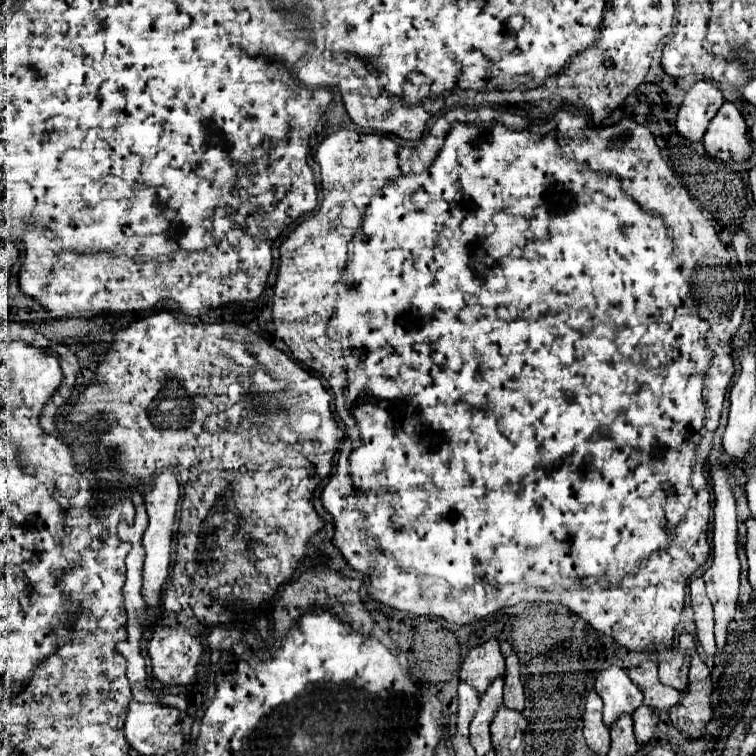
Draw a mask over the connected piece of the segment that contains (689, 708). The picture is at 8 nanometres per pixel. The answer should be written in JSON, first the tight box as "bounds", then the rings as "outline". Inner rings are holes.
{"bounds":[670,652,712,738],"outline":[[[692,652],[692,664],[690,664],[690,674],[688,674],[688,688],[682,692],[682,700],[670,708],[670,720],[674,726],[690,736],[690,738],[700,738],[704,734],[706,722],[712,718],[710,710],[710,692],[712,692],[712,682],[710,682],[710,670],[708,666],[700,660],[698,652]]]}

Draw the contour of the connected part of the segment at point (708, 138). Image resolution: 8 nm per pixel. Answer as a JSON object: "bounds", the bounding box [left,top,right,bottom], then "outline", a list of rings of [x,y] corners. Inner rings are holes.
{"bounds":[702,102,752,160],"outline":[[[724,102],[712,118],[702,144],[706,152],[720,160],[748,160],[752,154],[746,122],[732,102]]]}

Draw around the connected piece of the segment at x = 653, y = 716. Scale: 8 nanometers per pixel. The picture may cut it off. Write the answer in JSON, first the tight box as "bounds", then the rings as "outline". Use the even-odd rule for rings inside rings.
{"bounds":[632,704,658,744],"outline":[[[642,704],[640,708],[634,710],[632,714],[634,718],[634,734],[636,734],[636,740],[638,744],[646,744],[652,740],[654,736],[654,730],[656,730],[656,724],[658,724],[658,714],[654,708]]]}

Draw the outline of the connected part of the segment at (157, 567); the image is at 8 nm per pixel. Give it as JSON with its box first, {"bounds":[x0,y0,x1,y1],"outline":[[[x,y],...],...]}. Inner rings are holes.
{"bounds":[142,468,180,616],"outline":[[[170,468],[160,470],[160,474],[156,474],[152,490],[144,496],[146,502],[146,510],[148,510],[148,518],[150,524],[144,532],[142,544],[146,550],[146,558],[144,558],[144,570],[142,570],[142,598],[150,608],[152,616],[160,616],[160,610],[156,608],[156,604],[160,604],[160,594],[162,594],[162,584],[168,578],[168,568],[170,568],[170,544],[172,544],[172,528],[174,528],[174,520],[176,520],[176,504],[180,500],[180,484],[176,480],[176,474]]]}

